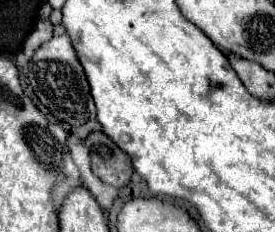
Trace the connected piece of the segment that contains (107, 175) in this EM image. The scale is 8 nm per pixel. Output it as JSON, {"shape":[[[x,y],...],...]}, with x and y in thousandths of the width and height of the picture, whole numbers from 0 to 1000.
{"shape":[[[342,565],[313,591],[313,625],[327,642],[327,711],[335,746],[364,763],[378,789],[436,815],[473,789],[480,703],[473,677],[422,634],[371,565]]]}

